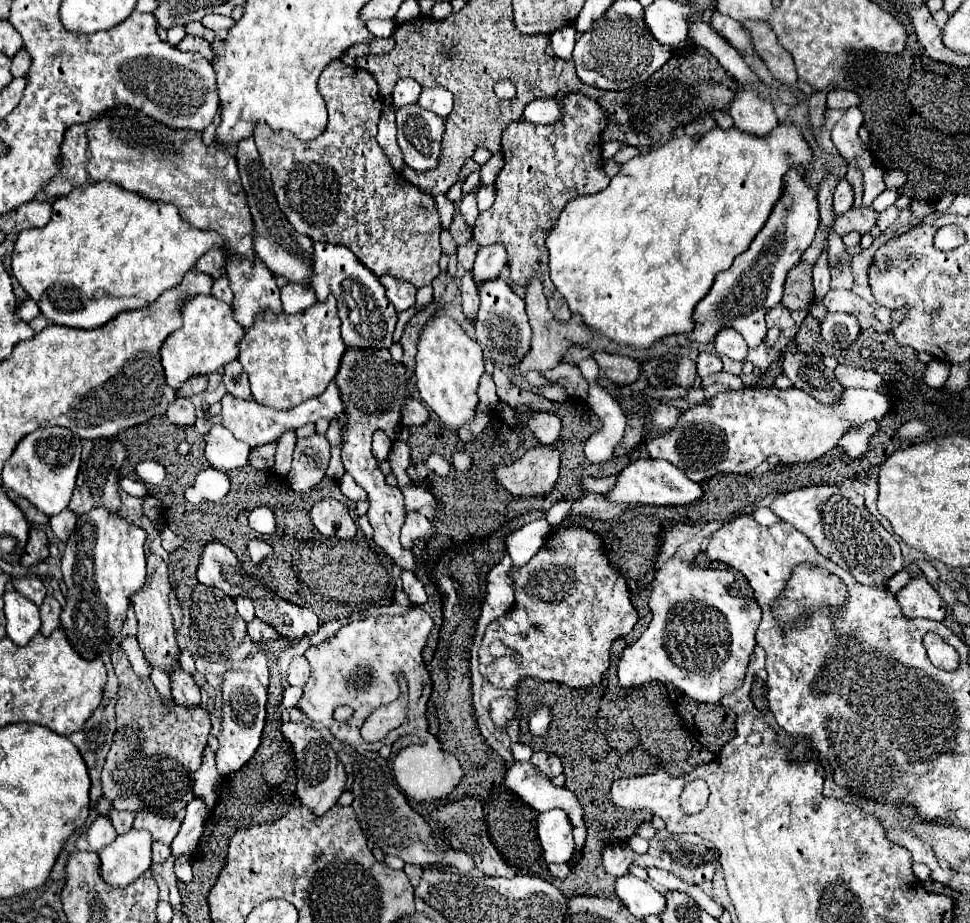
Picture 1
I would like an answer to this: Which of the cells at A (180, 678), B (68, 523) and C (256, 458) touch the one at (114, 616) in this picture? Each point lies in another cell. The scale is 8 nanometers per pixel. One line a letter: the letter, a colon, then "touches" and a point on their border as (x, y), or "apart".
A: apart
B: touches (72, 530)
C: apart

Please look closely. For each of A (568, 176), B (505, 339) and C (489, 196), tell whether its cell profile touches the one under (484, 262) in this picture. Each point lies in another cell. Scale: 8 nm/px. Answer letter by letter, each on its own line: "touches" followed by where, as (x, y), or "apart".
A: touches (497, 243)
B: touches (487, 280)
C: apart

